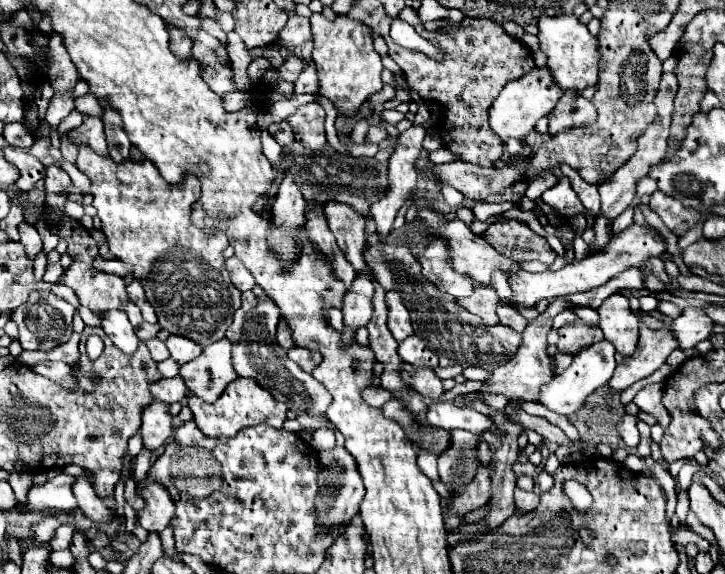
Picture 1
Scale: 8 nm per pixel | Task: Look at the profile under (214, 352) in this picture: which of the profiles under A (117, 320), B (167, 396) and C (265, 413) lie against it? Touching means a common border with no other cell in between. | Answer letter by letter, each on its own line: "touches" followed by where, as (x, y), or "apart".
A: apart
B: touches (184, 385)
C: touches (218, 396)

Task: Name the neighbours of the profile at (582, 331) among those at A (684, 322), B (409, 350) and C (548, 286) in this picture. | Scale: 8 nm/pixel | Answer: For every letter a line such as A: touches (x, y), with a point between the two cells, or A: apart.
A: apart
B: apart
C: apart

